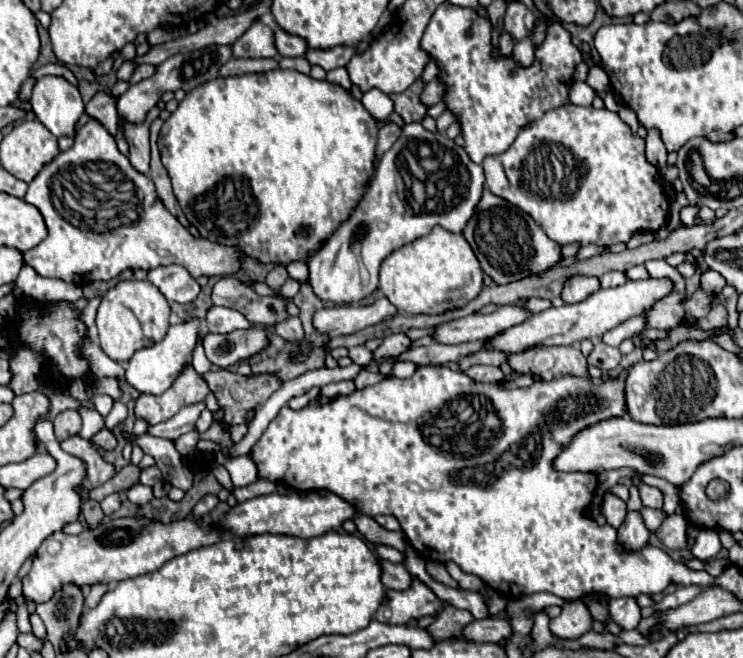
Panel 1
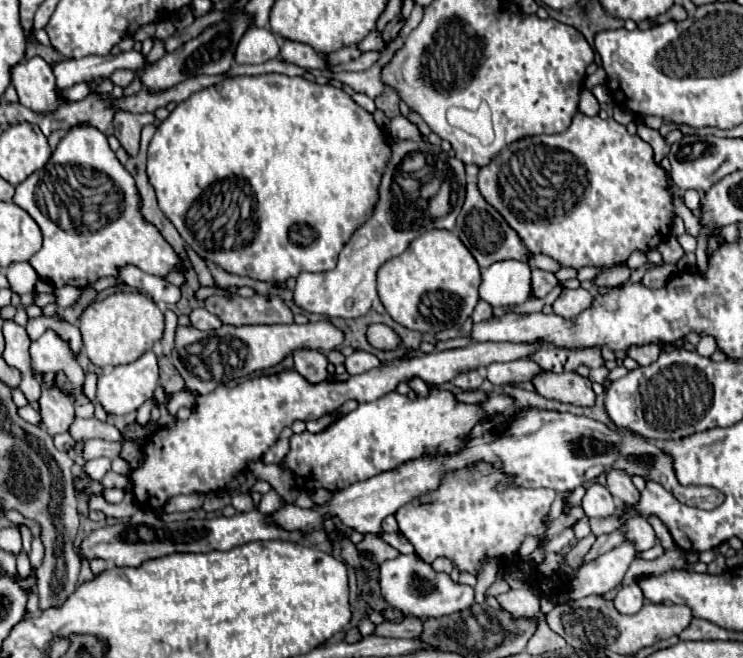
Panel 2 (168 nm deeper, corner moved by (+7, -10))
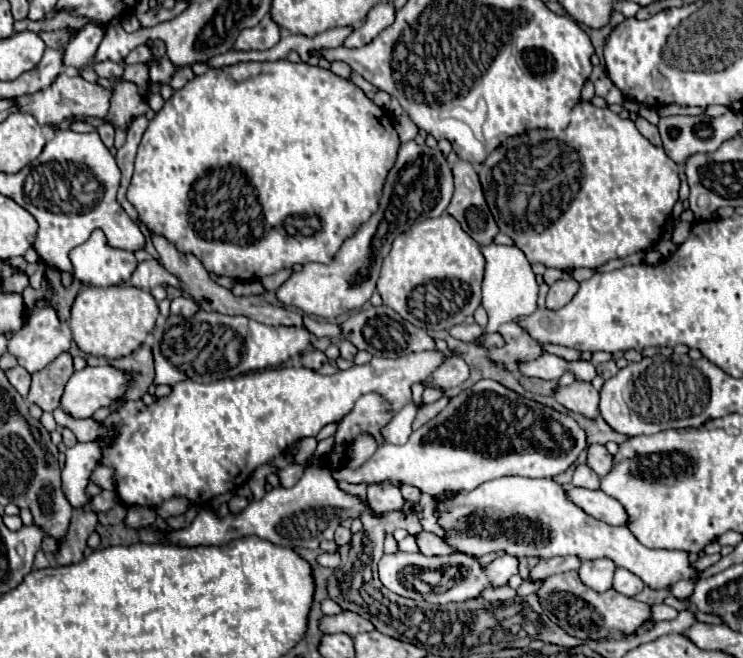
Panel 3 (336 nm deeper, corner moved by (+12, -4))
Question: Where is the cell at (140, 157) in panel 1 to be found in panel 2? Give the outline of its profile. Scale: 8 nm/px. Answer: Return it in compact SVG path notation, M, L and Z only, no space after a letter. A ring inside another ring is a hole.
M115 112L113 116L113 128L117 130L117 138L121 146L127 150L127 154L135 156L139 150L139 134L141 128L149 122L153 122L153 114L131 114L131 112Z

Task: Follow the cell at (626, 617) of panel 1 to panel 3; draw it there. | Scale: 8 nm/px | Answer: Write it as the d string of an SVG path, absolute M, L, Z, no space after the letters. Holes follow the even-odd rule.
M618 568L616 574L614 574L614 590L624 594L624 596L636 596L640 594L644 588L644 582L640 578L636 578L636 574L624 570L624 568Z

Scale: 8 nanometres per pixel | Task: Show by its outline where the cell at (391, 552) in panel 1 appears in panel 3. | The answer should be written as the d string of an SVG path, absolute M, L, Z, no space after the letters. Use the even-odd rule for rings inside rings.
M394 552L384 554L378 562L380 582L398 596L412 598L412 600L426 600L430 604L450 604L450 602L464 602L470 598L480 596L486 586L506 586L512 574L518 574L518 558L504 554L496 558L486 570L478 566L478 562L464 554L452 556L424 556L420 552Z

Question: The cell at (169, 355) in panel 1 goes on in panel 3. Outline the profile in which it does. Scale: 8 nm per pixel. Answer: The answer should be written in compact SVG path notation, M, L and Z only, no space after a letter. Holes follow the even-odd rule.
M110 364L96 366L96 368L86 366L84 370L74 372L72 378L68 380L66 390L62 394L62 408L74 418L90 418L98 408L112 406L114 402L122 400L126 390L132 388L132 382L134 382L132 374L126 370L120 370L116 366L110 366Z

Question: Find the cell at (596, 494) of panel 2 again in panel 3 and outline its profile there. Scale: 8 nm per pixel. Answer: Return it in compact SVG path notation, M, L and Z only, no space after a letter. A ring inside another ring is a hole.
M576 466L572 486L588 488L588 490L600 490L600 476L590 466Z

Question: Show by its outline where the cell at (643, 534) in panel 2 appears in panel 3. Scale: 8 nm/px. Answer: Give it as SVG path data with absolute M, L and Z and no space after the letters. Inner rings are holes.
M570 486L568 498L576 506L580 506L586 514L590 514L596 520L602 520L610 526L628 526L628 522L630 522L624 506L620 502L616 502L614 498L606 496L602 490L580 490L580 488Z

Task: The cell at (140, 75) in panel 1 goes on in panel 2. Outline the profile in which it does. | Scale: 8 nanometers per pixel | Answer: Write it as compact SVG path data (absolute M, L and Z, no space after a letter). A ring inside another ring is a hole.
M117 70L117 72L113 72L111 82L117 84L117 86L121 86L121 88L125 88L127 84L131 84L133 78L135 78L135 72L129 72L129 70Z

